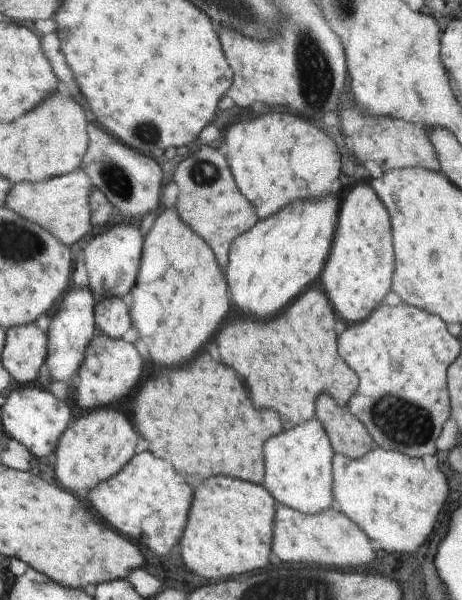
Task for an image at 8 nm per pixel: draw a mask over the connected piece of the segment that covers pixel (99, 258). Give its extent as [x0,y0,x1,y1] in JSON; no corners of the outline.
[81,224,144,300]

